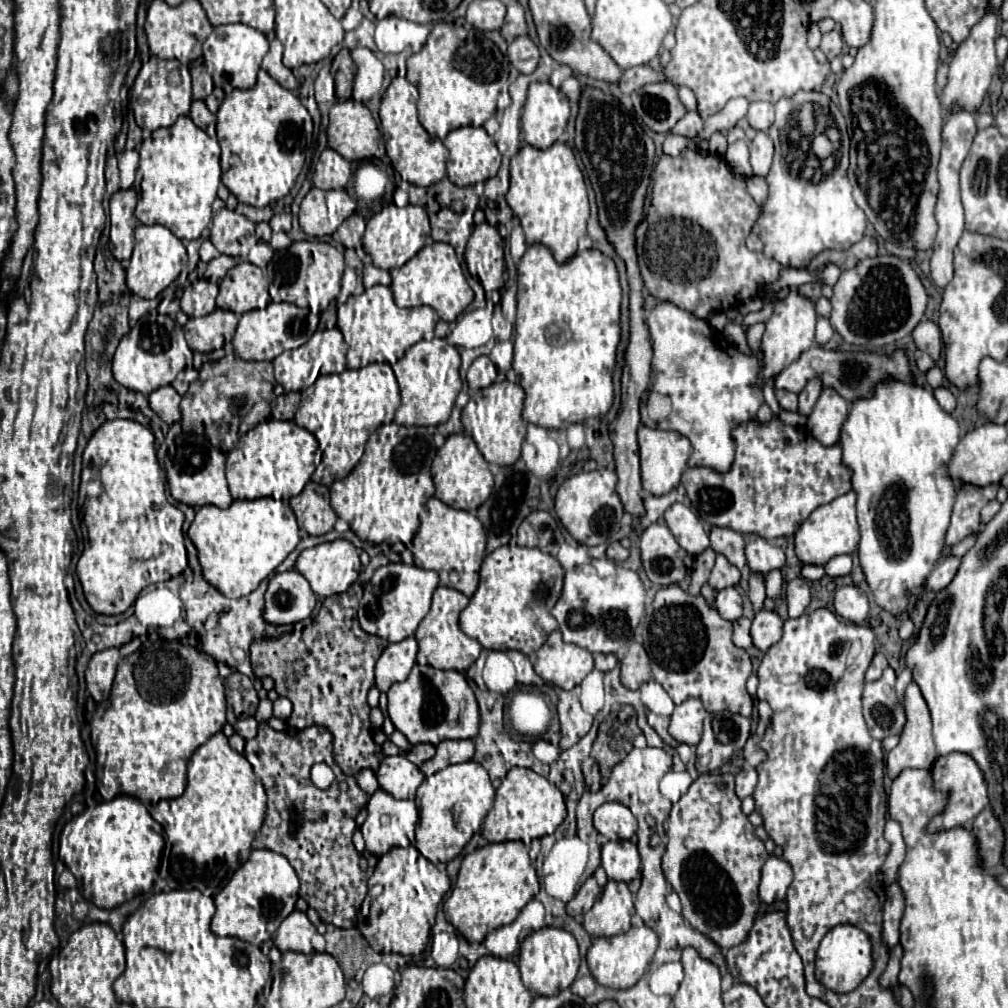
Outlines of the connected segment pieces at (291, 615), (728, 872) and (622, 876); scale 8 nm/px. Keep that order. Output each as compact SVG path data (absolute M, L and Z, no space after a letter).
M281 572L269 580L265 592L265 618L271 624L293 624L311 616L317 604L309 582L297 572Z
M701 774L685 796L673 804L667 830L667 852L663 856L663 872L667 882L679 894L683 918L701 934L711 938L721 948L729 950L749 938L749 932L759 916L759 876L769 854L761 840L755 838L753 826L741 812L741 800L735 796L733 774Z
M629 840L607 842L601 848L601 866L607 872L609 880L631 882L641 876L641 856L637 846Z

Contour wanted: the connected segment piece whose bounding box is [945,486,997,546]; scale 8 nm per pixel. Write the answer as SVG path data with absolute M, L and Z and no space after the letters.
M967 486L967 488L957 490L951 524L945 534L947 546L953 546L961 542L963 538L979 532L979 526L981 526L979 512L989 500L995 500L995 494L997 494L997 486L985 486L985 488Z

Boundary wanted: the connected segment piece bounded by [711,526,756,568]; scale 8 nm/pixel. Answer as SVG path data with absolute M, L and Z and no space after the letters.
M713 528L711 530L711 548L717 554L723 554L731 564L737 568L745 566L745 543L753 542L756 536L753 534L743 534L731 530L731 528Z

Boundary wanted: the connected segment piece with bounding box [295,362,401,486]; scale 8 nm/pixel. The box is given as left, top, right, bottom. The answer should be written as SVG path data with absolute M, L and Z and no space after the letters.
M385 362L369 364L357 370L345 370L341 374L319 376L309 390L303 390L301 404L295 414L295 424L313 432L322 451L321 463L316 467L311 480L331 486L335 480L345 478L363 456L363 448L369 436L381 424L393 422L399 402L401 398L395 374Z

